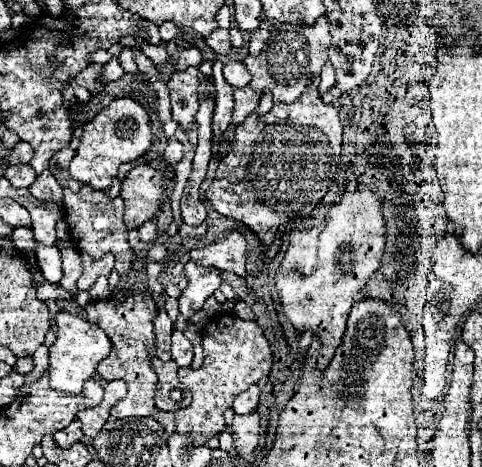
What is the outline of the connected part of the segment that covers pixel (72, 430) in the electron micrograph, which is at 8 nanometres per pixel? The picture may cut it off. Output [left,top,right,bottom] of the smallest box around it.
[53,420,83,448]

